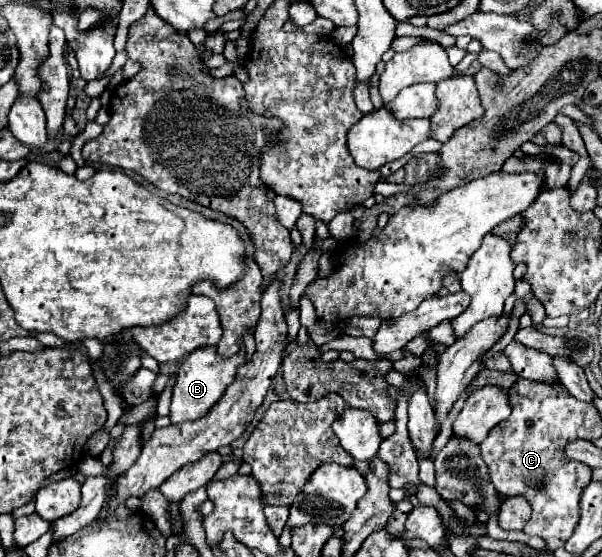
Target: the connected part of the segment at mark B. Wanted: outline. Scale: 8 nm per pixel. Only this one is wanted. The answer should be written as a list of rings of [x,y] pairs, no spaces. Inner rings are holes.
[[[203,346],[199,350],[193,350],[181,364],[177,372],[177,384],[173,388],[173,402],[171,402],[171,424],[179,424],[183,420],[199,420],[203,418],[209,408],[225,394],[227,386],[235,380],[237,368],[247,362],[245,348],[241,348],[239,354],[231,358],[219,358],[217,346]]]

